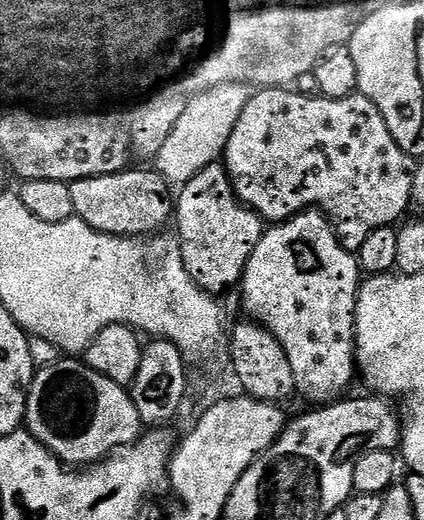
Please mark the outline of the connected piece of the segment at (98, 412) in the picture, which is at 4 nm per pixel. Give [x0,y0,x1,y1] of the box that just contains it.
[27,358,142,466]

